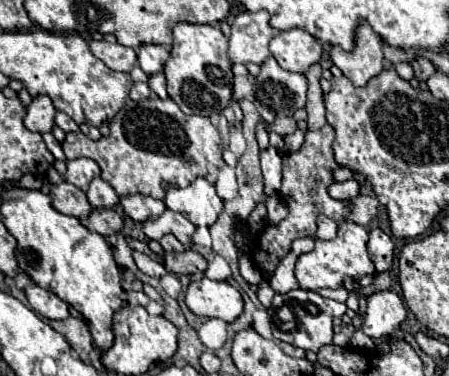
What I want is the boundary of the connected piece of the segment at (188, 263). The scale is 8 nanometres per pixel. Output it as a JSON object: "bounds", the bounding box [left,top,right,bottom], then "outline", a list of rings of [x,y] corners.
{"bounds":[164,249,208,275],"outline":[[[186,249],[182,253],[178,253],[178,257],[172,261],[172,265],[168,267],[168,257],[164,255],[164,265],[168,271],[174,271],[174,273],[180,273],[180,275],[192,275],[192,273],[204,273],[208,263],[206,259],[192,251],[192,249]]]}

